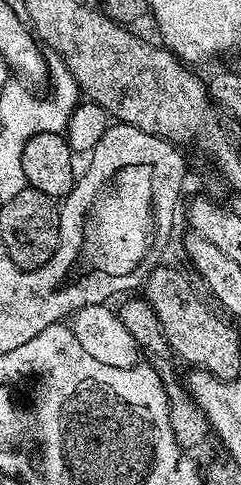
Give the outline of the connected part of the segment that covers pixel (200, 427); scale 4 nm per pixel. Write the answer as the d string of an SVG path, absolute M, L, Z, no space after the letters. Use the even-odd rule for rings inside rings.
M131 296L129 299L131 301L126 301L122 306L117 306L116 312L118 318L122 320L124 323L124 327L128 327L128 331L132 335L132 339L136 339L136 343L138 344L139 350L143 354L146 353L149 358L148 364L156 370L156 372L160 375L160 379L166 385L166 398L168 399L168 403L170 404L170 422L172 423L172 431L176 435L176 439L178 440L179 445L183 447L189 447L189 445L198 445L202 440L205 439L206 436L211 436L212 430L210 428L210 420L206 418L204 415L204 411L200 408L196 402L194 402L193 397L191 397L190 392L187 391L185 384L181 380L179 380L178 373L174 370L174 365L176 366L175 358L172 356L170 352L170 345L166 342L166 336L164 335L164 331L162 330L162 324L160 323L160 319L156 319L156 311L152 311L152 307L150 304L145 301L141 296L134 297Z

